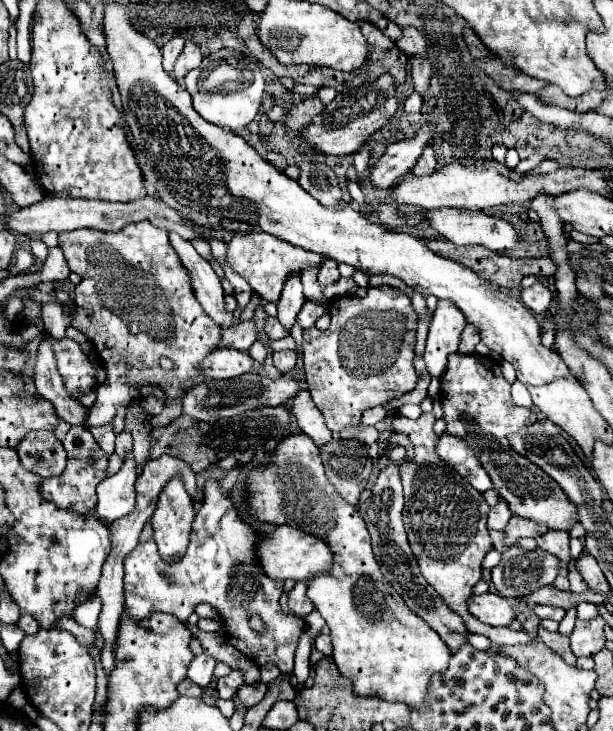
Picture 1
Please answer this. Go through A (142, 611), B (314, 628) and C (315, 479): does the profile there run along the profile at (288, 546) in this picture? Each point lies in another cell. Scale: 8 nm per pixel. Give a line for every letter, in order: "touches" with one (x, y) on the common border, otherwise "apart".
A: touches (262, 564)
B: apart
C: touches (319, 538)

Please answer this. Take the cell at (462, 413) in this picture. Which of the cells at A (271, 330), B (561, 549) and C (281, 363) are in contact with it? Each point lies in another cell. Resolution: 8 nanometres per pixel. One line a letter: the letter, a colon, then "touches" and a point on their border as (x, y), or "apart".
A: apart
B: touches (559, 529)
C: apart

